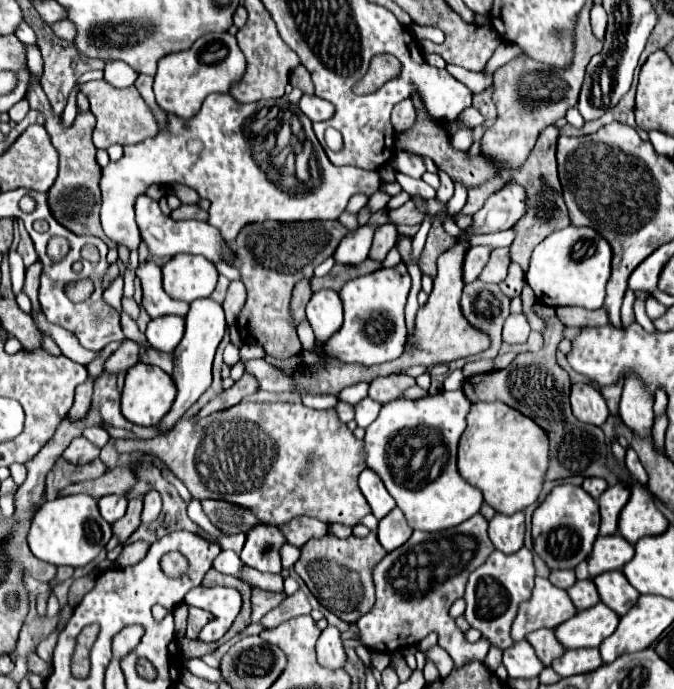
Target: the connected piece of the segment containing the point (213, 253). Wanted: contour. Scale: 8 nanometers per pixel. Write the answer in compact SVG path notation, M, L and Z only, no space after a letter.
M139 196L135 202L135 212L137 212L137 226L141 230L141 240L147 244L149 248L149 256L155 258L173 258L181 252L185 254L203 254L205 258L209 258L211 262L217 262L223 258L223 254L229 254L223 238L219 236L219 232L209 226L207 222L199 222L199 220L185 220L185 222L177 222L171 216L165 216L159 210L159 204L147 196Z

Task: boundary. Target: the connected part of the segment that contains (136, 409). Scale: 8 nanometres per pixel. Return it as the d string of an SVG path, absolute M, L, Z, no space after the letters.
M137 362L125 376L125 386L121 394L121 412L129 422L137 426L155 426L171 410L175 394L177 394L177 388L169 374L165 374L157 366Z

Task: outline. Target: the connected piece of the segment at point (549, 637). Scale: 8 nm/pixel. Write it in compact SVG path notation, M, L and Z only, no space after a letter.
M541 628L541 630L527 634L527 642L535 648L535 652L545 662L545 666L549 666L555 658L563 656L563 652L565 652L563 644L555 638L553 630L547 630L547 628Z

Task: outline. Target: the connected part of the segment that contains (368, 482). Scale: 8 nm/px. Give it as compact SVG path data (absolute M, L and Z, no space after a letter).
M365 468L359 474L359 488L361 488L363 496L367 498L367 502L369 502L369 506L371 506L377 520L385 518L391 512L391 508L397 506L395 500L391 498L391 494L387 492L387 488L383 486L381 478L373 470Z

